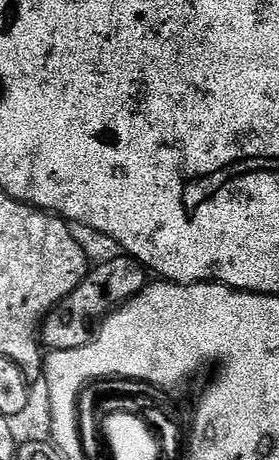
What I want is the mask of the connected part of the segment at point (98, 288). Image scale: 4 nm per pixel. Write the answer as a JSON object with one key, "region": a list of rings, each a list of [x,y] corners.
{"region":[[[122,255],[112,262],[95,265],[86,279],[63,300],[63,304],[44,317],[41,326],[42,344],[51,351],[77,351],[77,347],[85,347],[95,339],[103,320],[130,297],[146,289],[148,284],[148,270],[133,257]]]}

